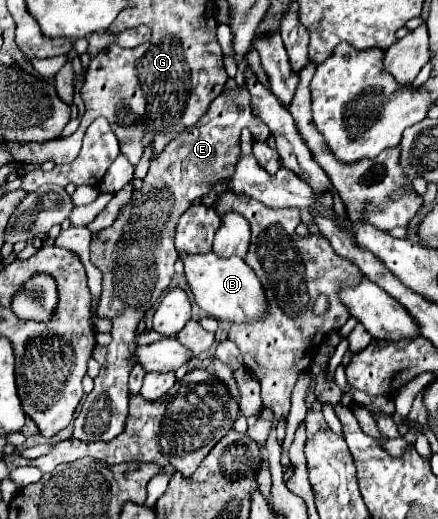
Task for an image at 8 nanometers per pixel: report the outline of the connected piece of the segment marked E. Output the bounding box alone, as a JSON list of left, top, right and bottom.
[73,87,269,441]

